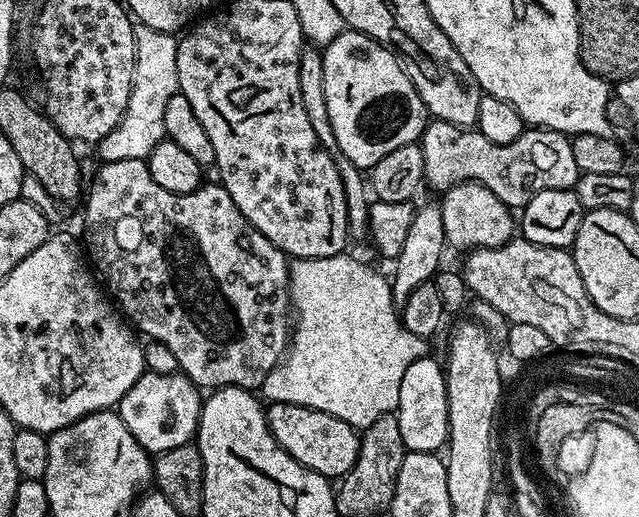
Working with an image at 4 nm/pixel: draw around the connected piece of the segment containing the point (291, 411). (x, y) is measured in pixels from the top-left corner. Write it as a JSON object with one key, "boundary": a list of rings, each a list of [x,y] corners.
{"boundary":[[[269,403],[265,412],[275,441],[295,461],[330,481],[344,477],[359,457],[361,436],[358,428],[335,417],[330,411],[311,409],[294,403]]]}

